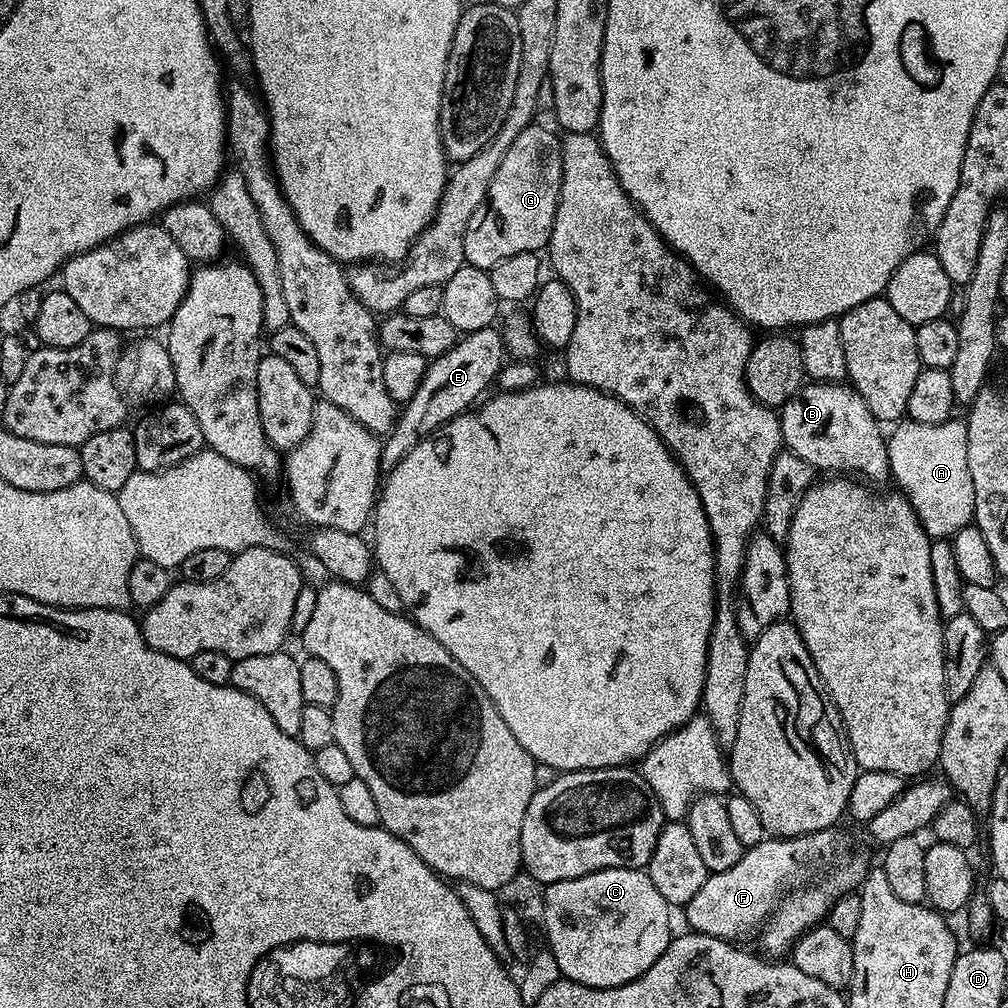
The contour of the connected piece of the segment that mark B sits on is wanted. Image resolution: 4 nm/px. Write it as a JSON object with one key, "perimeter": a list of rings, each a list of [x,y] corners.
{"perimeter":[[[805,383],[798,394],[779,409],[778,415],[784,435],[783,447],[798,454],[798,458],[806,458],[814,470],[821,468],[824,474],[865,476],[860,477],[865,481],[889,479],[888,441],[885,433],[880,433],[881,421],[870,414],[870,406],[862,402],[851,383]]]}

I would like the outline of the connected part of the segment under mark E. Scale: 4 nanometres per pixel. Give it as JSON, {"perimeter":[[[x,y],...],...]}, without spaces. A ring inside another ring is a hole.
{"perimeter":[[[495,327],[461,335],[456,344],[446,350],[446,354],[431,357],[418,390],[414,390],[414,398],[399,409],[395,424],[383,437],[380,446],[381,473],[394,470],[394,466],[398,466],[398,462],[414,450],[422,438],[469,411],[489,391],[487,388],[494,384],[505,363],[504,338]]]}

